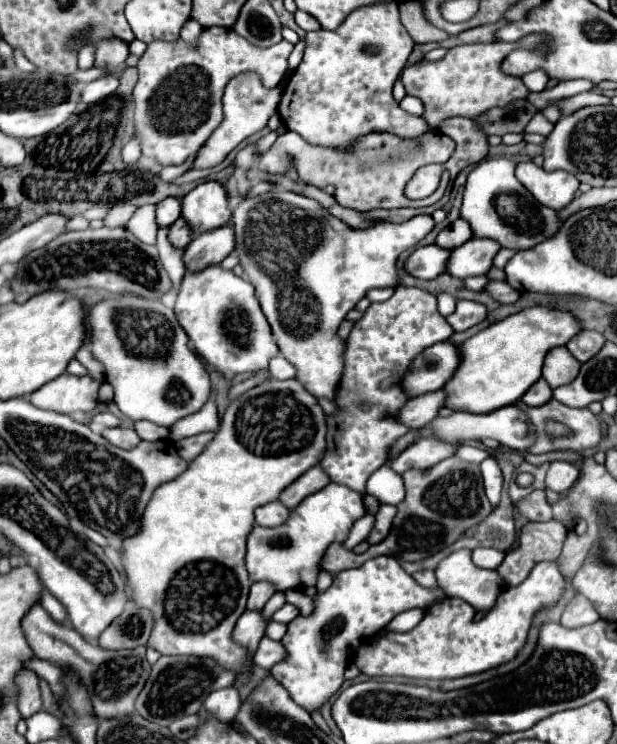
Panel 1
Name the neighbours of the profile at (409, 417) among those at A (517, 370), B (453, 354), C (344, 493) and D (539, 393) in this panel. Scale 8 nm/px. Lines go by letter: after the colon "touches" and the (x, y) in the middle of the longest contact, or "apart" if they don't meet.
A: touches (447, 395)
B: touches (425, 392)
C: apart
D: apart

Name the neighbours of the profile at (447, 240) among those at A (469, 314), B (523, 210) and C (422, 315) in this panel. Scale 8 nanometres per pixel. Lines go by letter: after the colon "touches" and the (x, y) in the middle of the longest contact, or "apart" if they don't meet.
A: apart
B: touches (469, 224)
C: apart

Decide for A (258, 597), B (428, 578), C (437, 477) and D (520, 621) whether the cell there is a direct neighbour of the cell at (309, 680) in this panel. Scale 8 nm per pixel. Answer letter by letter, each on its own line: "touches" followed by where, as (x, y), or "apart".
A: apart
B: touches (419, 584)
C: touches (366, 561)
D: touches (360, 643)

